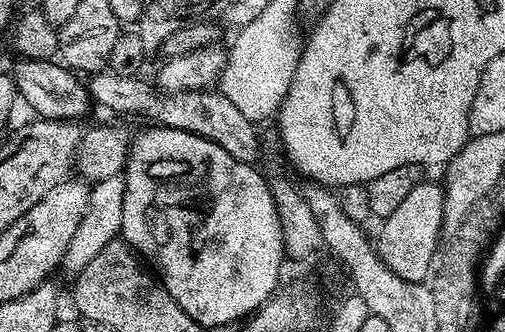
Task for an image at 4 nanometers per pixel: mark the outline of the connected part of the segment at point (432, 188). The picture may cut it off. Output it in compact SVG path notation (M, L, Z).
M425 179L413 187L413 191L409 191L393 215L382 218L380 225L383 226L379 229L379 241L377 237L377 252L385 267L406 281L426 282L432 276L437 261L437 250L441 245L439 232L445 229L442 184L438 180Z

